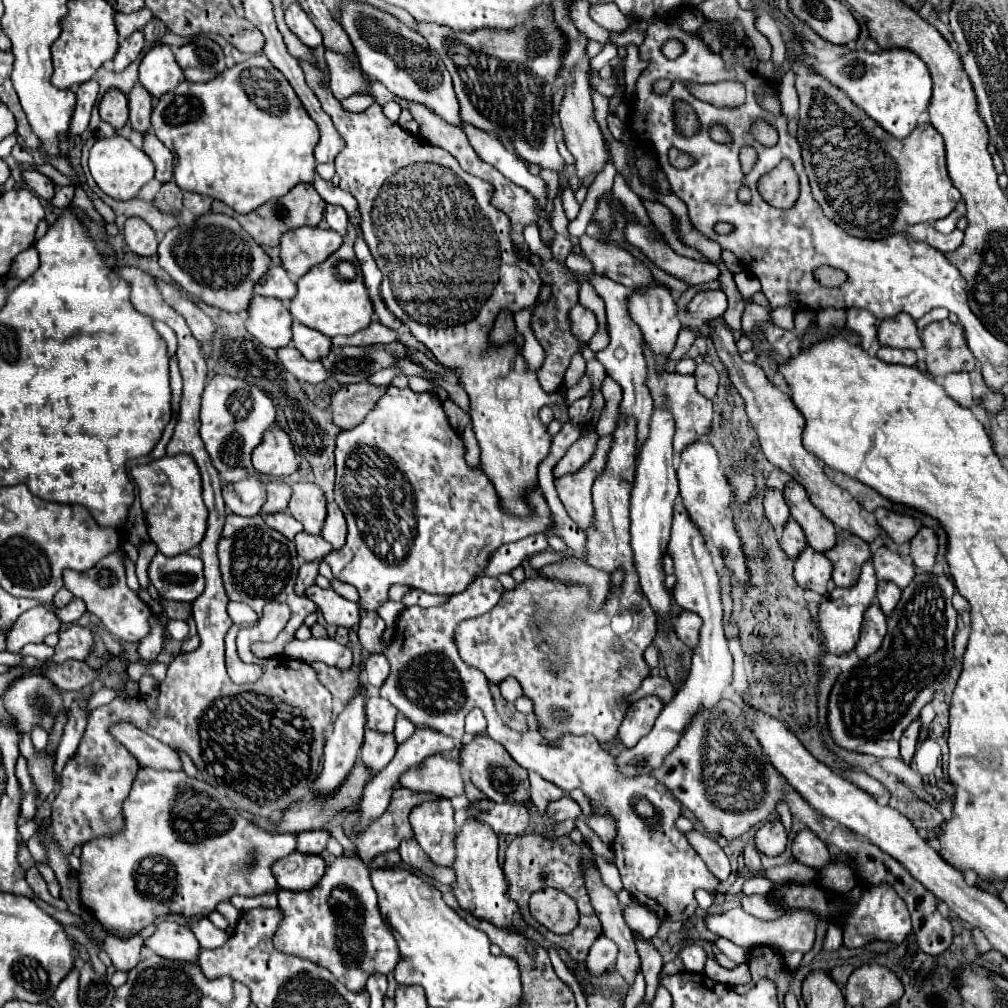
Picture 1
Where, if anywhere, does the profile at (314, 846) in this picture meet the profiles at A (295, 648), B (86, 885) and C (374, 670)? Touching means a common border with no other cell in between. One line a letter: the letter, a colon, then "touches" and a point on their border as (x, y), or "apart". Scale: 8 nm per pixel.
A: apart
B: touches (296, 842)
C: apart

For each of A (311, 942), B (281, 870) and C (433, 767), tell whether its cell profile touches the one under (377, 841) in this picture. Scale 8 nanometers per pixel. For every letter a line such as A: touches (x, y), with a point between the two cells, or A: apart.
A: touches (362, 860)
B: apart
C: touches (417, 791)

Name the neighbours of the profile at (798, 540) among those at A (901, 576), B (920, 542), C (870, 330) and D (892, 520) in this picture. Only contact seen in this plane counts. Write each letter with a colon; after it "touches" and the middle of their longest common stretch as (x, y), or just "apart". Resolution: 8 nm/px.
A: apart
B: apart
C: apart
D: apart

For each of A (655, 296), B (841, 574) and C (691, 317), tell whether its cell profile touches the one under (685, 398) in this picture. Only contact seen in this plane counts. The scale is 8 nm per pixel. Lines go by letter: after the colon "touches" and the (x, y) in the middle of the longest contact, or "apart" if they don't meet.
A: touches (652, 360)
B: apart
C: apart

